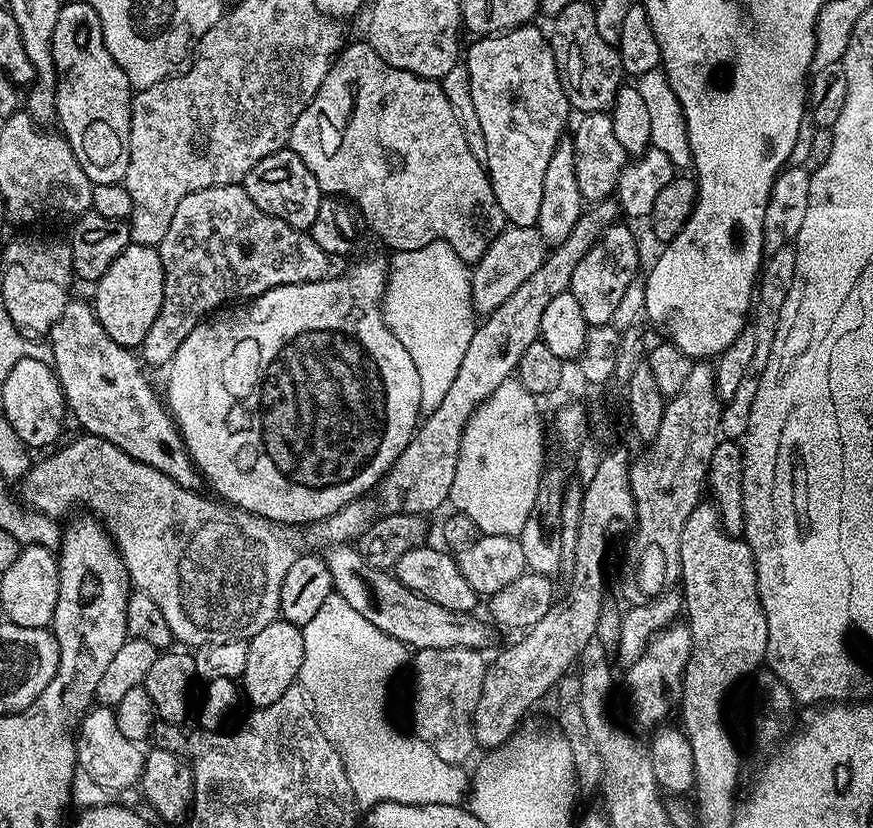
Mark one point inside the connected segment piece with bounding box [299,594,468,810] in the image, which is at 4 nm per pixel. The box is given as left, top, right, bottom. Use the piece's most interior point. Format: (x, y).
(347, 662)

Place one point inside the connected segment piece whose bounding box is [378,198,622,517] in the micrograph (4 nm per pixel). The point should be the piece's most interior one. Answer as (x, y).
(420, 480)

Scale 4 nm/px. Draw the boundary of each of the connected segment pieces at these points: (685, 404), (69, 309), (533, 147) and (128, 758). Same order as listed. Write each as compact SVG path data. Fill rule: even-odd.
M696 362L686 384L664 405L662 430L641 460L631 461L628 477L636 503L635 523L642 520L686 520L706 492L710 457L718 442L722 401L716 395L716 374L708 362Z
M76 298L69 299L60 320L51 328L50 347L52 364L57 378L60 379L60 389L64 392L67 411L76 415L77 422L84 427L81 429L87 435L102 438L130 454L130 458L146 466L154 466L154 470L178 482L178 486L193 490L201 487L199 484L202 484L202 473L193 462L192 455L188 453L188 446L180 435L178 425L170 415L165 401L161 397L159 400L155 390L148 385L148 380L144 377L145 369L137 353L133 349L122 347L118 342L114 342L114 338L110 338L110 334L106 334L91 303L83 304Z
M532 27L481 36L466 48L470 95L486 142L483 159L488 177L505 221L517 228L531 228L536 223L546 165L565 135L570 113L549 37Z
M93 706L80 719L80 727L76 729L76 762L79 771L90 774L94 782L115 794L123 788L135 789L140 782L144 769L145 753L140 752L141 745L135 740L126 738L122 730L118 730L116 713L108 706Z

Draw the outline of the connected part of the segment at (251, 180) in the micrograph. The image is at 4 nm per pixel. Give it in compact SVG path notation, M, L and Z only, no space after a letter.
M281 150L262 158L262 162L258 162L258 166L246 174L242 186L258 210L274 218L282 218L282 222L290 226L308 230L311 229L314 218L318 218L318 206L322 199L318 178L306 170L306 162L302 162L302 158L298 158L298 154L291 150Z

